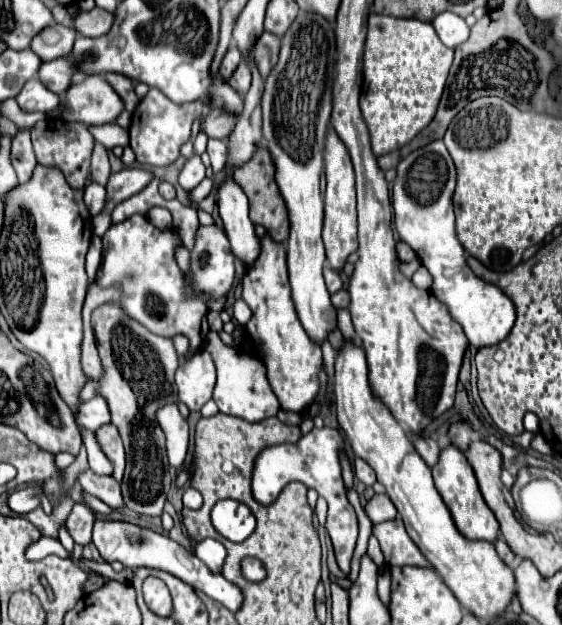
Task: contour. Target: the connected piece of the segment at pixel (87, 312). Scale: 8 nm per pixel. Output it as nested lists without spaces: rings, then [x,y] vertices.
[[[131,215],[123,223],[107,229],[103,245],[103,261],[83,305],[81,365],[85,375],[89,379],[99,379],[99,375],[103,375],[103,365],[95,349],[95,335],[91,333],[91,313],[95,307],[101,307],[105,303],[121,305],[121,309],[141,325],[143,321],[149,321],[149,329],[155,335],[185,335],[190,342],[189,351],[199,351],[204,342],[201,336],[201,323],[203,317],[207,317],[207,305],[199,293],[187,287],[185,275],[175,261],[175,249],[177,245],[183,245],[179,233],[173,229],[157,229],[145,219],[145,215]]]

